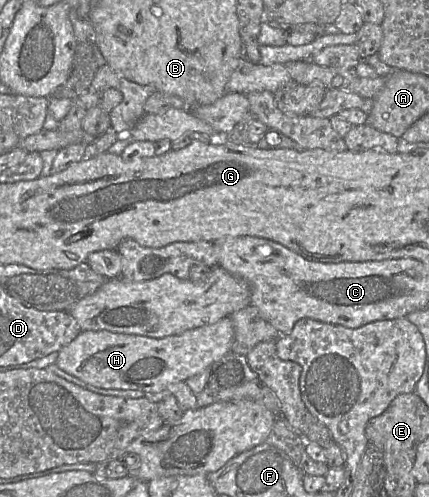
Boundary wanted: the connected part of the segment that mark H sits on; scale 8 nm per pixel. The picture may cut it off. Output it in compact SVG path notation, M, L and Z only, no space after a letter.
M230 317L212 325L187 330L179 335L151 338L106 330L81 331L58 352L56 365L90 385L104 389L158 393L168 386L184 382L231 352L234 327Z

